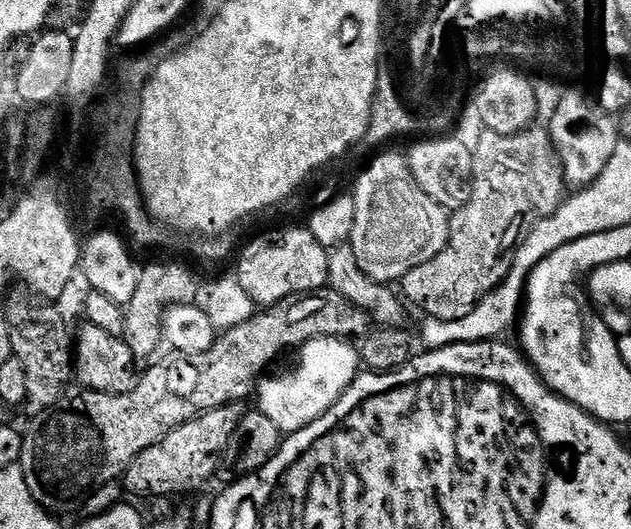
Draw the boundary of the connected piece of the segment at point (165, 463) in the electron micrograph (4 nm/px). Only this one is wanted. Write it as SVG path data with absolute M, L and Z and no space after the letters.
M232 404L222 410L206 410L193 420L173 428L165 440L153 444L153 448L145 448L141 456L131 461L130 468L121 479L122 489L135 498L167 498L170 494L183 494L201 485L206 478L214 476L219 458L221 462L226 455L231 436L243 413L242 405Z

